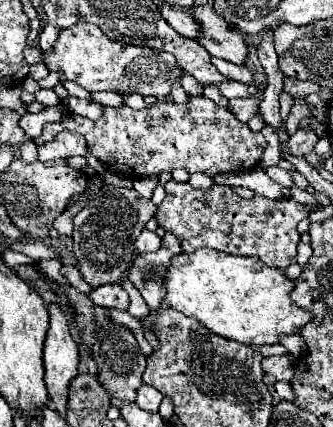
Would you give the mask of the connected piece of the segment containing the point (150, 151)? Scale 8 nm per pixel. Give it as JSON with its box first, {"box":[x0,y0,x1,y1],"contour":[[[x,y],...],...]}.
{"box":[35,96,267,178],"contour":[[[189,96],[189,100],[185,104],[157,102],[157,104],[149,104],[145,110],[133,110],[127,104],[121,104],[115,108],[105,106],[103,116],[97,120],[87,120],[85,116],[79,116],[79,114],[63,114],[63,118],[59,122],[45,124],[43,134],[35,142],[37,144],[49,142],[61,130],[79,132],[87,142],[89,154],[97,156],[113,172],[117,172],[117,174],[123,172],[125,176],[135,176],[135,178],[151,176],[151,174],[159,176],[161,172],[173,172],[175,168],[185,168],[189,172],[203,172],[207,176],[215,176],[215,174],[223,174],[223,172],[241,172],[241,170],[255,168],[267,146],[263,134],[251,132],[249,126],[239,122],[227,108],[217,106],[213,100],[209,100],[205,96]]]}

